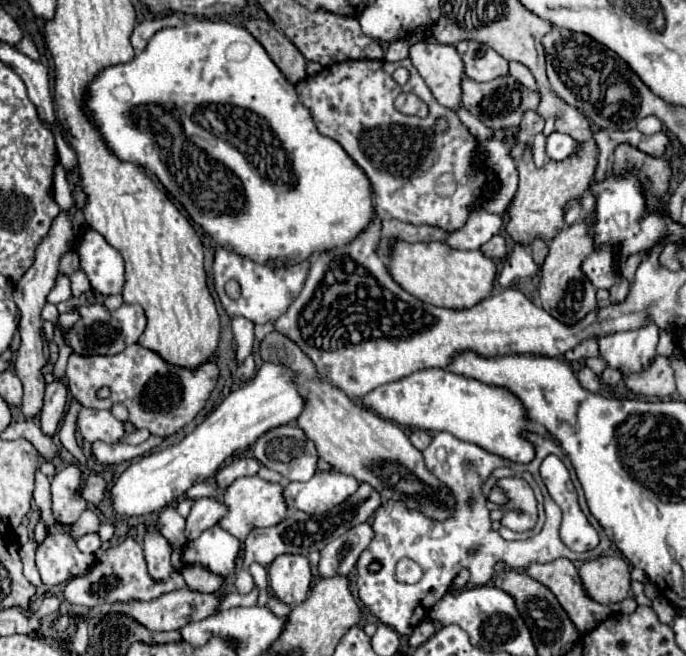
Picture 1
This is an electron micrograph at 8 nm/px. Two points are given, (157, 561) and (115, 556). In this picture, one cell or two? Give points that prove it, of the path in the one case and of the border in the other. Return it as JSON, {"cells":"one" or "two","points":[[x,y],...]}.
{"cells":"two","points":[[143,544],[147,570],[154,581],[164,582],[170,580],[170,577],[177,570]]}

